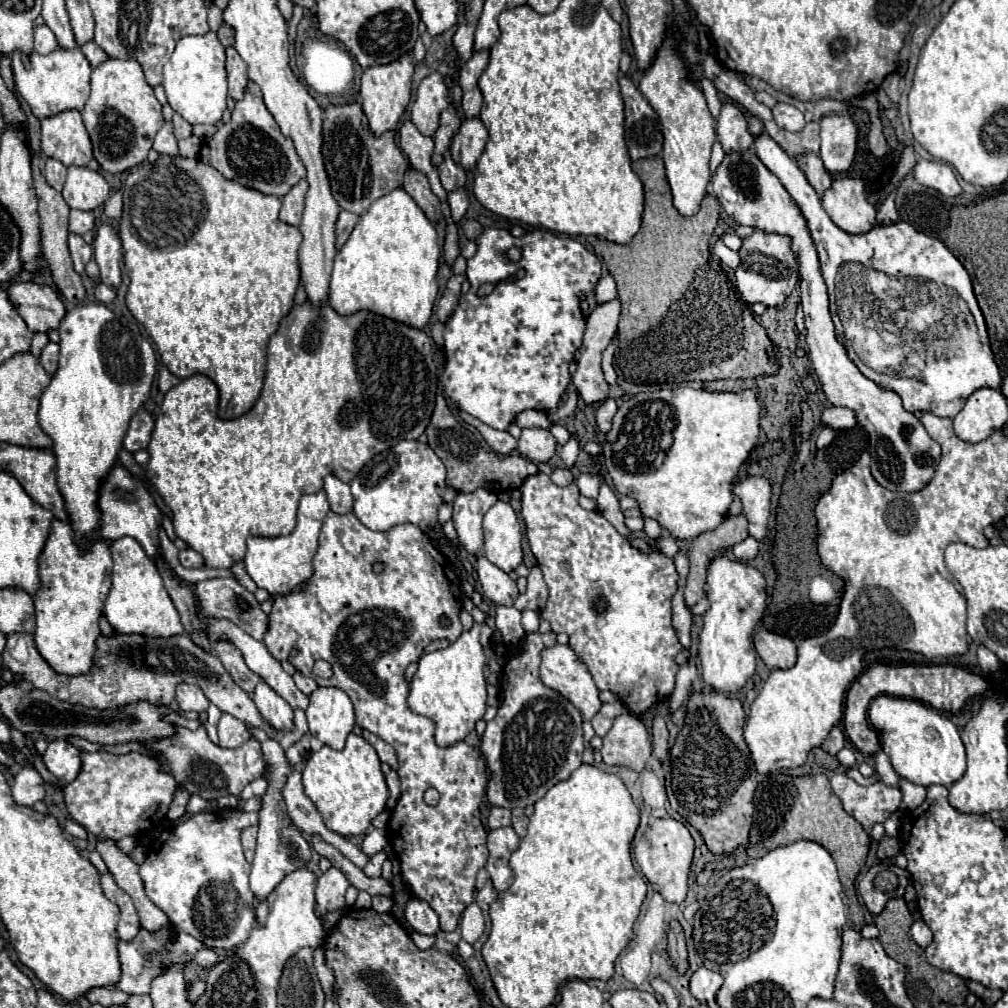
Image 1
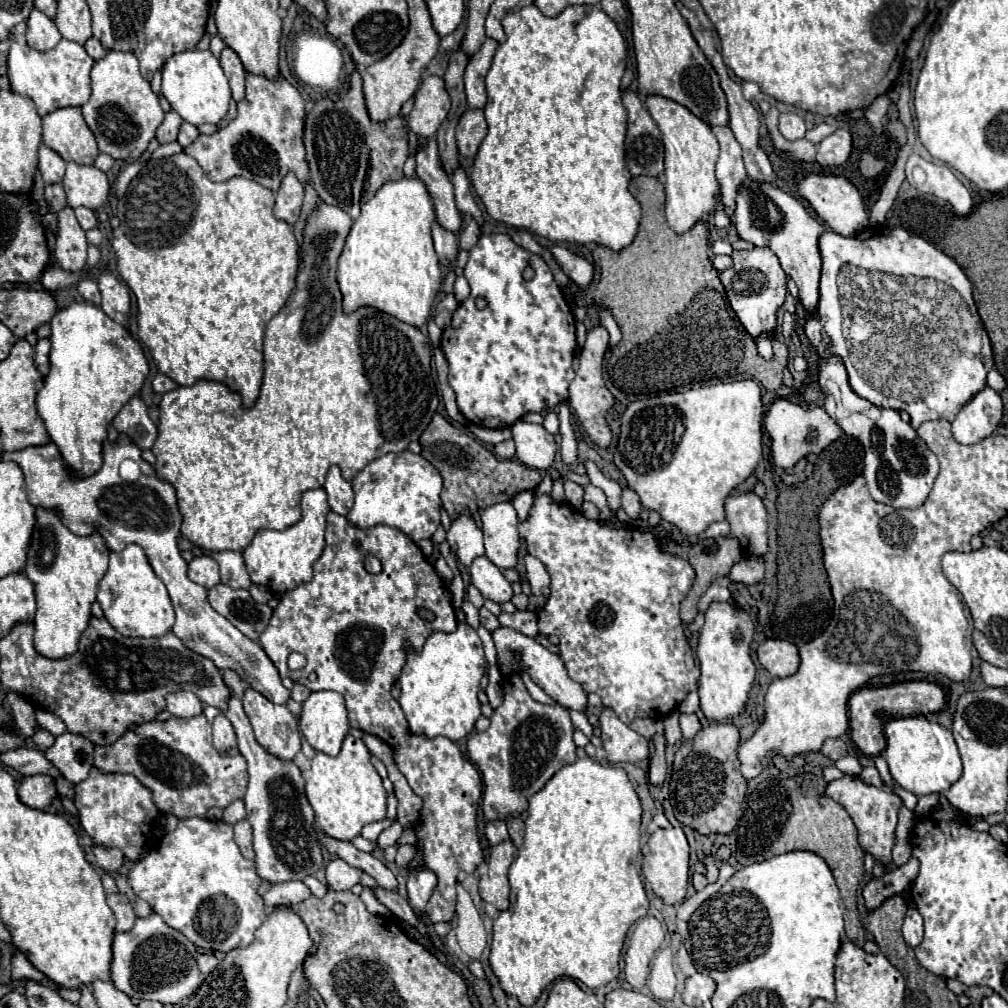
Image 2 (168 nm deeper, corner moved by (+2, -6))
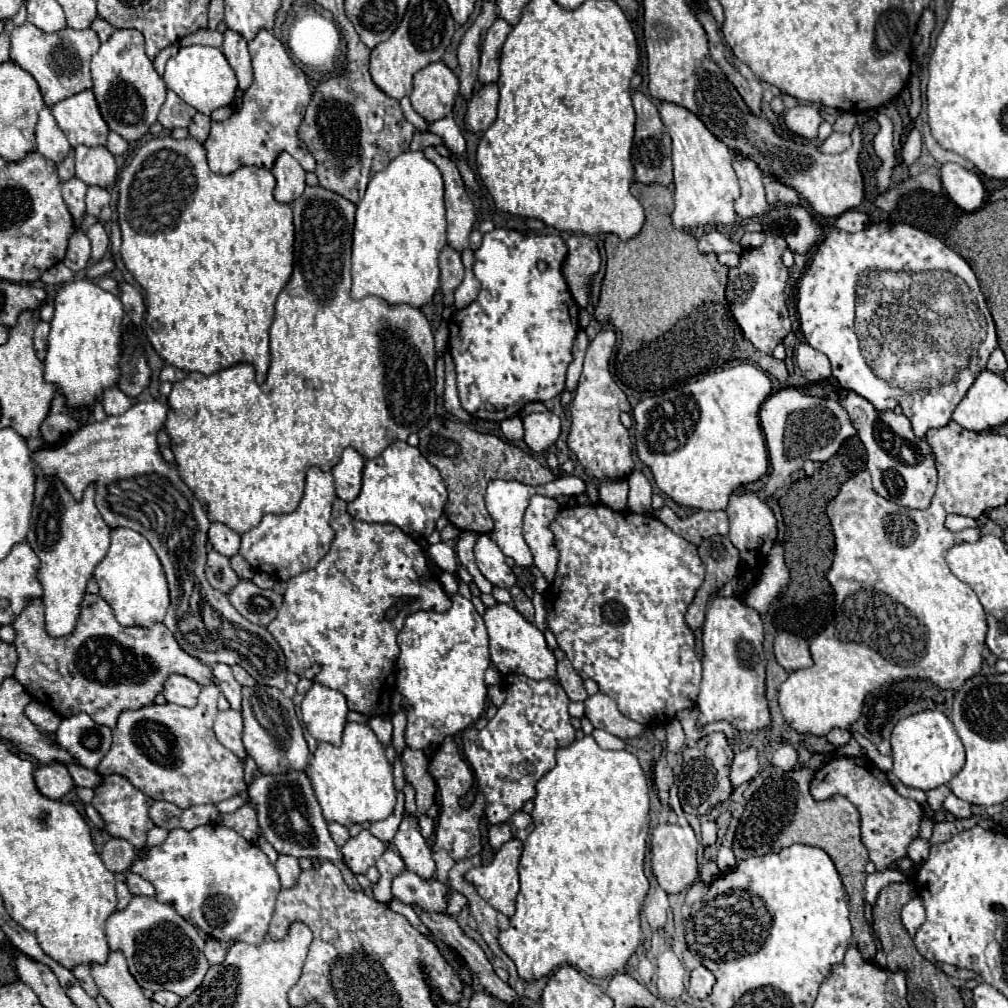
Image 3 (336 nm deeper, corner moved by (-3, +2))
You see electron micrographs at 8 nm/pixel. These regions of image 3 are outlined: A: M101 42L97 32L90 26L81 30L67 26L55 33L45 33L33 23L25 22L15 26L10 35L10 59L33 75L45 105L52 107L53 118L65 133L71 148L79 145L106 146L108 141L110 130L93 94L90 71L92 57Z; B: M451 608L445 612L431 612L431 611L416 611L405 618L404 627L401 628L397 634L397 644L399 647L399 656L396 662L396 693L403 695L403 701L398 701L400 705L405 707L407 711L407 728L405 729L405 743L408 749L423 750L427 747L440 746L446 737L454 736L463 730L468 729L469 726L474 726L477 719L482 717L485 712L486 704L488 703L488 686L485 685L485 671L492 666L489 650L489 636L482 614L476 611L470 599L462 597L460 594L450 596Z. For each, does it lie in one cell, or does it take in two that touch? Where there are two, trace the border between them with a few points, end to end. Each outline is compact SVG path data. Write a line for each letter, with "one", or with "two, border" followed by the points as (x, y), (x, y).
A: two, border (91, 88), (85, 88), (59, 100), (52, 108)
B: one

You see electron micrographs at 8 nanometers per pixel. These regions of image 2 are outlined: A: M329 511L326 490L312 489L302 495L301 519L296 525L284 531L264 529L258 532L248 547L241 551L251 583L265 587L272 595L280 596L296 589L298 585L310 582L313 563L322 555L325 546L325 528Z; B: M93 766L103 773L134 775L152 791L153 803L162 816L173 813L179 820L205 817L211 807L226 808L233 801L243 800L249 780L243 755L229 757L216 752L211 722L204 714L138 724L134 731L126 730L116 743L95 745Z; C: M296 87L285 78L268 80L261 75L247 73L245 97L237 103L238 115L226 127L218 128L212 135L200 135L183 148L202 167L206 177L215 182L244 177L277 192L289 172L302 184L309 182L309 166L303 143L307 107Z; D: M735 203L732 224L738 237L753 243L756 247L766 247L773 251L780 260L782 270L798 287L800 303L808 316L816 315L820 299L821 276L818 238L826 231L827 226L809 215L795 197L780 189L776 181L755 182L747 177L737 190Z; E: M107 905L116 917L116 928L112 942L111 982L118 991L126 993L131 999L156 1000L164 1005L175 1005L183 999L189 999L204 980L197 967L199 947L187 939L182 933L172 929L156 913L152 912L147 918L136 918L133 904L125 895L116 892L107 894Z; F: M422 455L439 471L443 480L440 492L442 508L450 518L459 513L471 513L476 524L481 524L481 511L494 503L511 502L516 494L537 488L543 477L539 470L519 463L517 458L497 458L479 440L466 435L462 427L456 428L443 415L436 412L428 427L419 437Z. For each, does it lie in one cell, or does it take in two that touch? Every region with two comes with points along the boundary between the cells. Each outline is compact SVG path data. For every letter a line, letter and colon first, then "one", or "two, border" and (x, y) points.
A: one
B: one
C: one
D: one
E: two, border (136, 918), (129, 930), (115, 932)
F: one

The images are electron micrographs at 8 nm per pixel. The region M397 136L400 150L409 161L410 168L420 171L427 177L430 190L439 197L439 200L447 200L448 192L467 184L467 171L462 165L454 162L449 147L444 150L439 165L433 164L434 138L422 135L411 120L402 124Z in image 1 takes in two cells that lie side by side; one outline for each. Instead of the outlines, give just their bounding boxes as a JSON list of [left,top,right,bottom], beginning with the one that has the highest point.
[[397,120,448,200],[437,147,467,192]]

